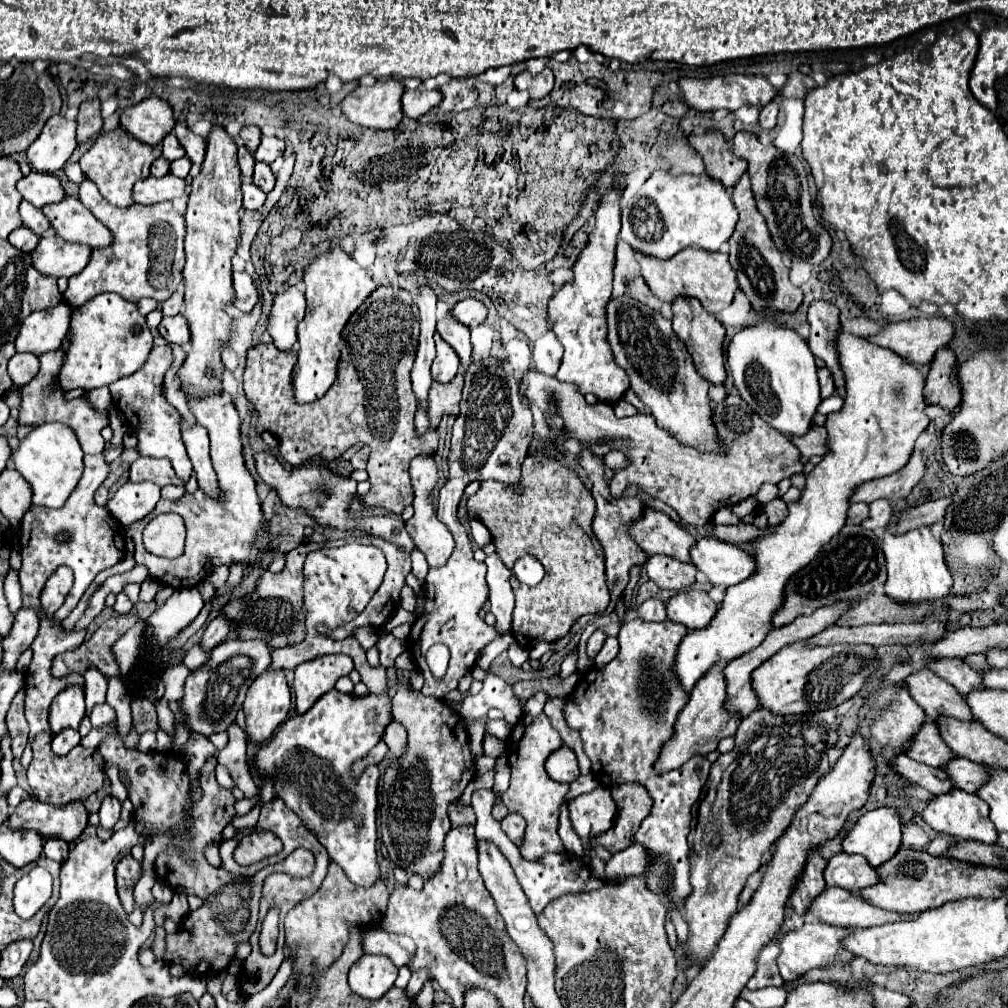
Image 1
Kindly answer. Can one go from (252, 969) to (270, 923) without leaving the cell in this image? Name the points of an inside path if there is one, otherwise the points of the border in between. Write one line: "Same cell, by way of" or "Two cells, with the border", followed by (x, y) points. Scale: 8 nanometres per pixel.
Two cells, with the border (260, 924), (260, 949), (262, 950), (262, 953), (264, 953), (264, 955), (271, 955), (276, 950), (277, 947), (278, 923), (280, 921)

